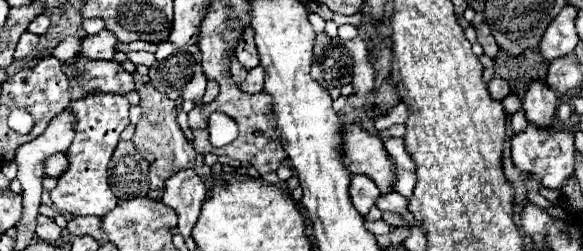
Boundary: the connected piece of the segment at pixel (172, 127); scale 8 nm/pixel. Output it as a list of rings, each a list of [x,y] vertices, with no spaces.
[[[134,72],[132,78],[134,78],[134,84],[136,84],[136,92],[140,94],[140,106],[142,106],[142,118],[136,124],[136,132],[134,132],[132,142],[136,144],[136,148],[140,152],[152,152],[156,156],[156,162],[150,164],[150,192],[148,192],[148,198],[150,200],[160,200],[164,182],[180,168],[194,168],[194,164],[198,160],[198,152],[194,150],[192,142],[184,136],[182,128],[176,126],[176,102],[170,100],[168,96],[158,94],[152,88],[152,82],[148,80],[148,76],[140,76],[138,72]]]

